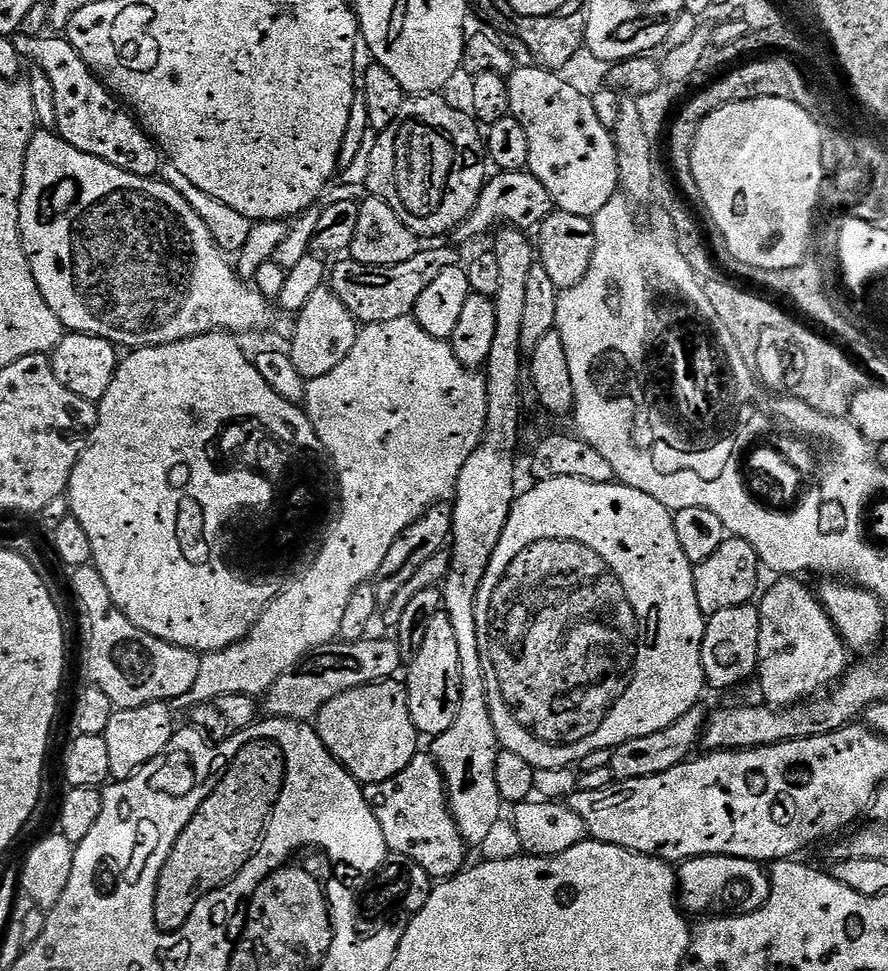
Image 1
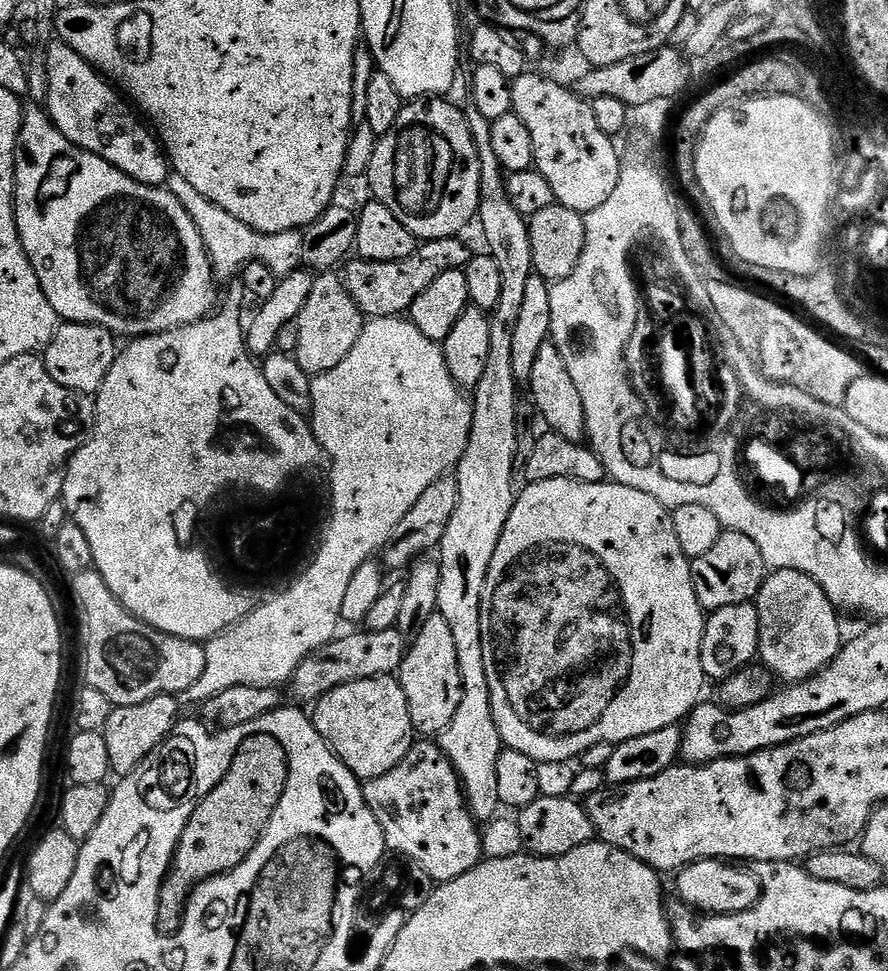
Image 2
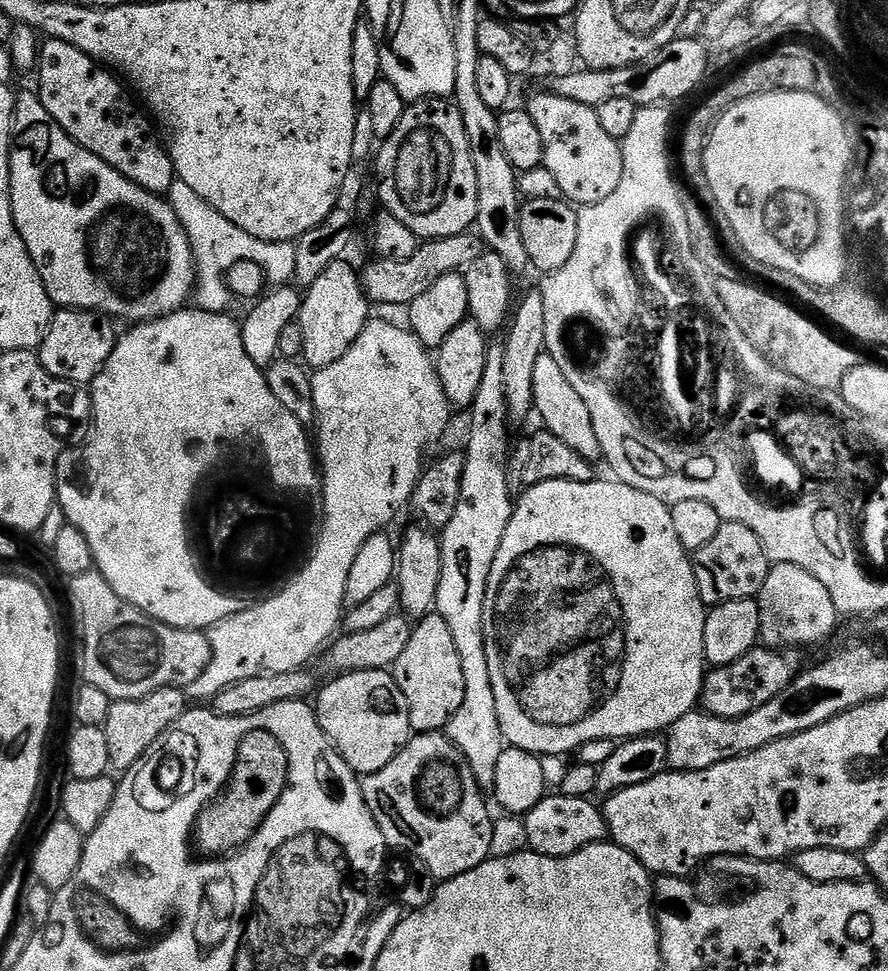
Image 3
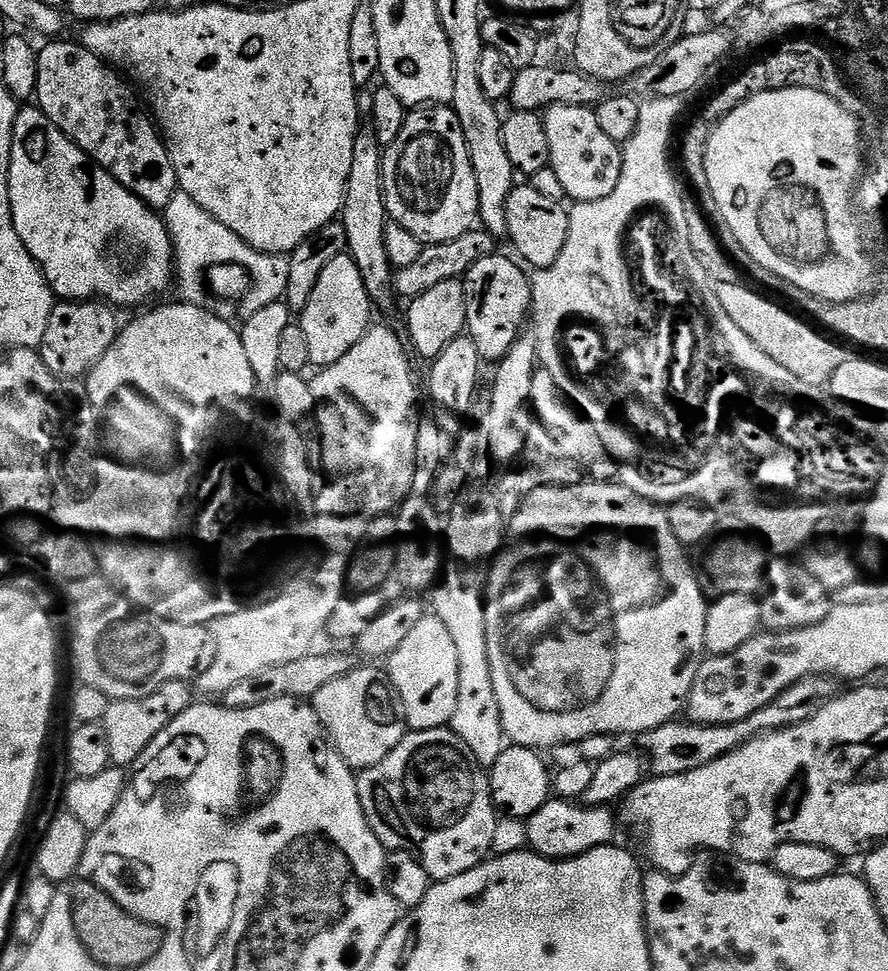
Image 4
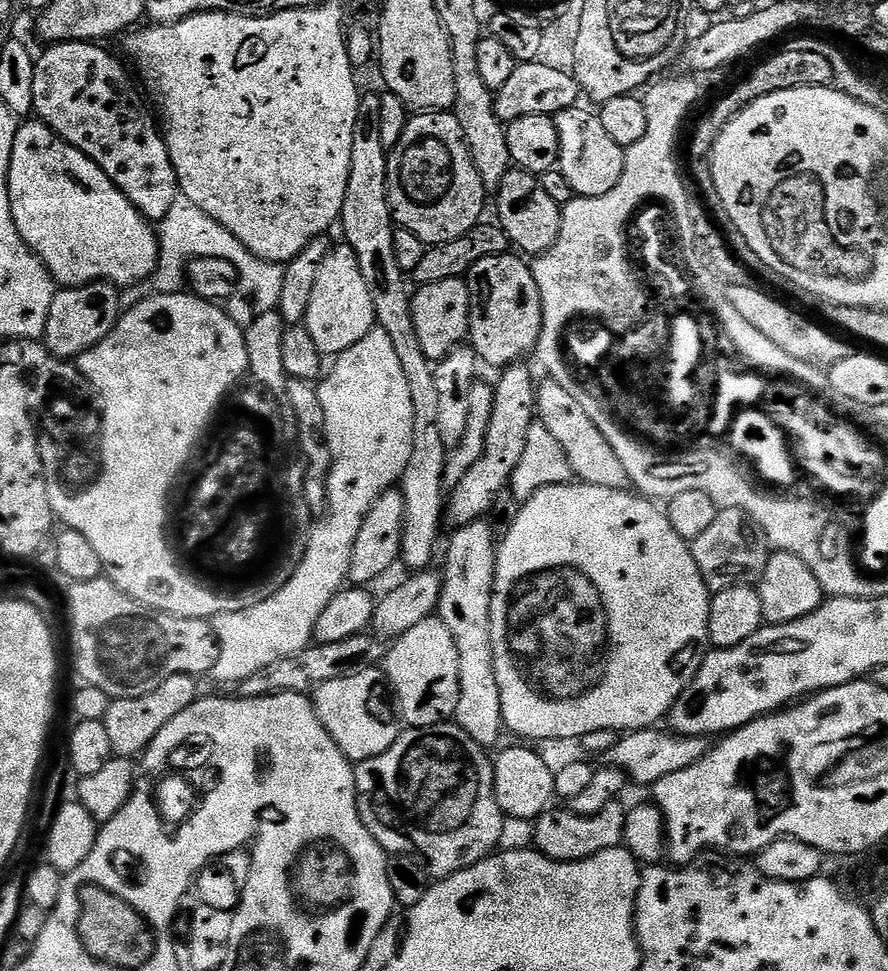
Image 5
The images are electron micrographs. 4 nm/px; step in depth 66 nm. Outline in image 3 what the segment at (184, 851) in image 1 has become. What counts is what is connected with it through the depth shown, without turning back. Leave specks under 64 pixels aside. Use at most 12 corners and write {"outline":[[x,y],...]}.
{"outline":[[274,734],[244,735],[228,784],[196,820],[204,858],[247,844],[288,784]]}

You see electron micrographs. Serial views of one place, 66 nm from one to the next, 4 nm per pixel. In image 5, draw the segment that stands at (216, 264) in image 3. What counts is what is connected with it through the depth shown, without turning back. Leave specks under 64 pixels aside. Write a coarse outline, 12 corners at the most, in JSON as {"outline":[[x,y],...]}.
{"outline":[[190,198],[158,221],[153,293],[186,284],[197,256],[238,270],[229,318],[246,329],[277,311],[284,265],[250,254]]}

